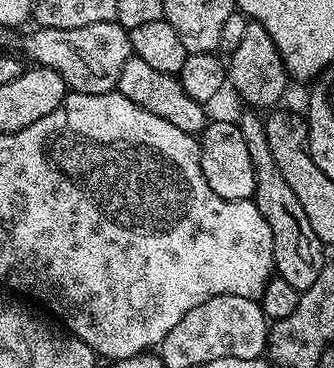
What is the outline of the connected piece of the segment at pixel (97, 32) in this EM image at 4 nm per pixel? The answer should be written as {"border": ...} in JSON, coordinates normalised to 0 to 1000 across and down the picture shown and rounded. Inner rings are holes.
{"border":[[[350,57],[243,68],[231,79],[108,71],[102,82],[72,101],[66,147],[120,182],[183,198],[204,239],[231,258],[299,258],[347,245],[374,166],[398,155],[383,76]]]}

